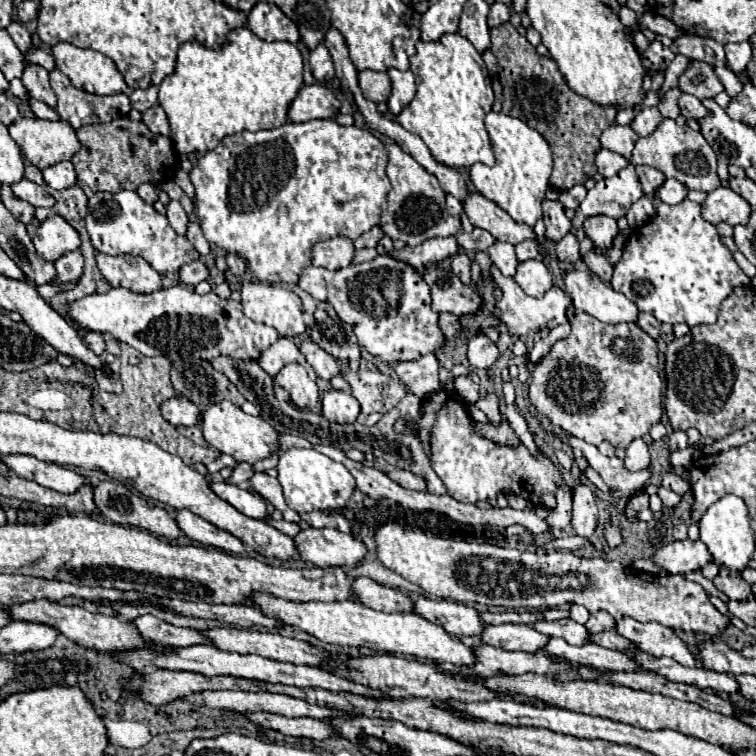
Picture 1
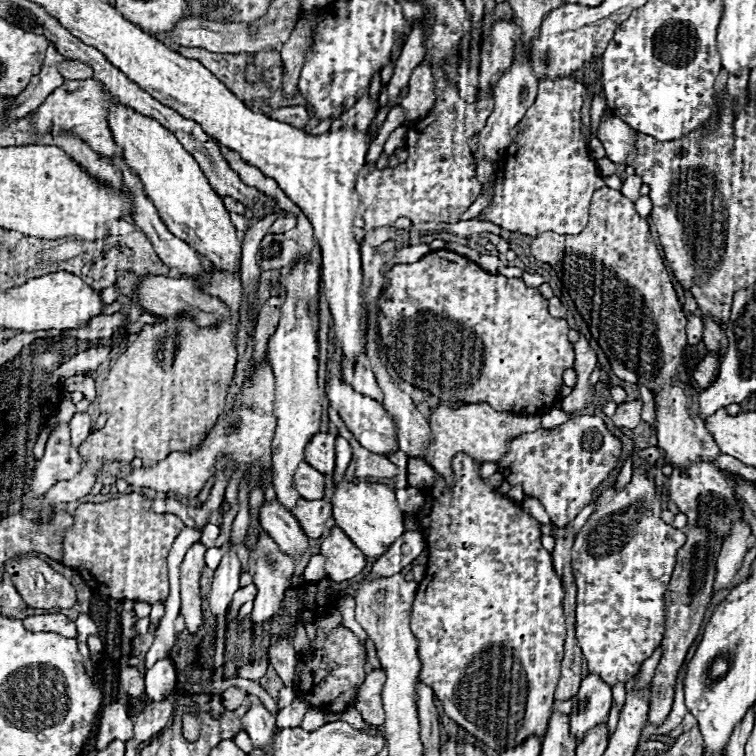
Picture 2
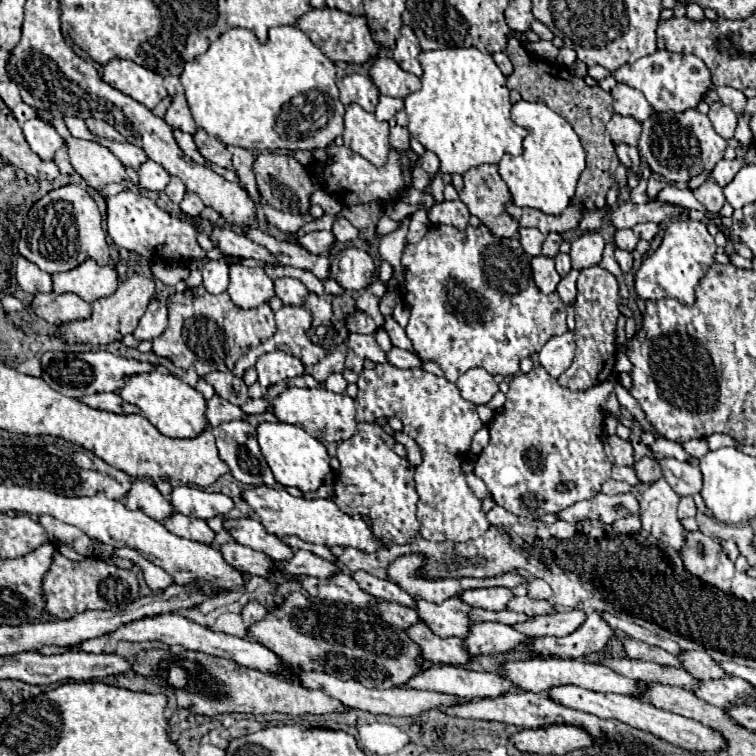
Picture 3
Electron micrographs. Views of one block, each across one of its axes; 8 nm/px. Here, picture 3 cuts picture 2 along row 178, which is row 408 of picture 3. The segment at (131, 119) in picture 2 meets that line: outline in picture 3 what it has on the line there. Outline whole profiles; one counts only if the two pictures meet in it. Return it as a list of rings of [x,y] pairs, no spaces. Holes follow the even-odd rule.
[[[162,370],[126,378],[126,386],[122,388],[120,396],[126,402],[136,404],[142,410],[142,414],[168,438],[196,438],[208,426],[204,396],[180,378]]]

